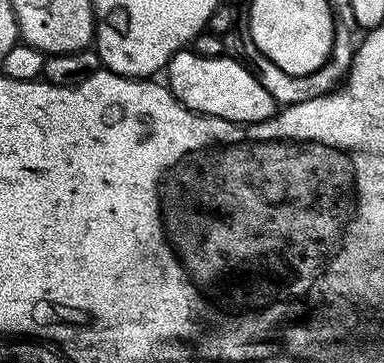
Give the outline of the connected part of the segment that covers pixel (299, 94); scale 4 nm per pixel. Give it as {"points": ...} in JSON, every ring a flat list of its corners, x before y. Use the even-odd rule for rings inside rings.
{"points":[[345,26,334,27,333,49,327,58,327,62,323,62,323,66,319,66,319,70,302,76,287,74,283,70,279,70,279,66,270,62,267,54,263,54,259,50,259,46,255,46,255,42,250,38,248,31,245,30,241,30,241,32,233,30,224,37,225,52,234,60,241,61,245,69,251,74,255,74,259,86,263,86,263,90,267,90,267,94,271,94,271,98,275,98,278,105,288,106,299,102,311,102,311,98,323,98,334,91,348,77,349,67,353,65,355,51,355,39,353,40,349,31,350,29]]}

